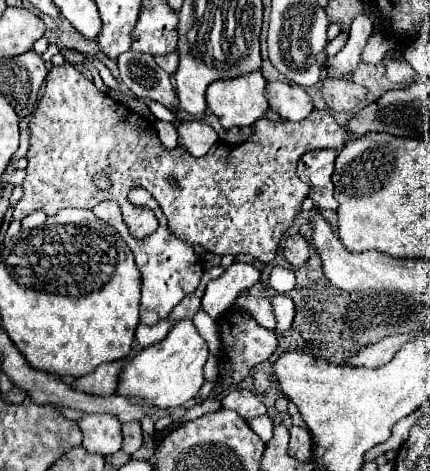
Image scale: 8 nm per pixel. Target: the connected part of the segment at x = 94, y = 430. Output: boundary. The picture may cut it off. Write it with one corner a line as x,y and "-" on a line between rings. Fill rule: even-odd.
85,414
83,420
77,422
81,432
83,432
83,448
93,454
115,454
121,450
121,422
113,414

